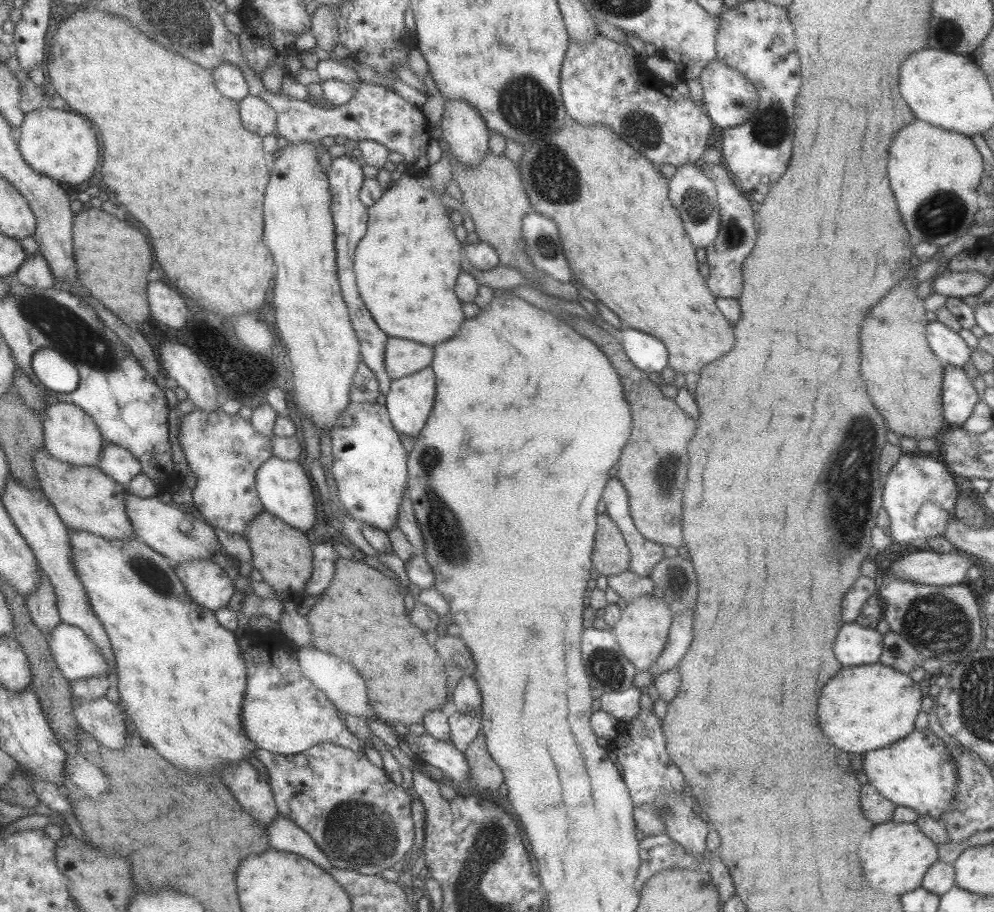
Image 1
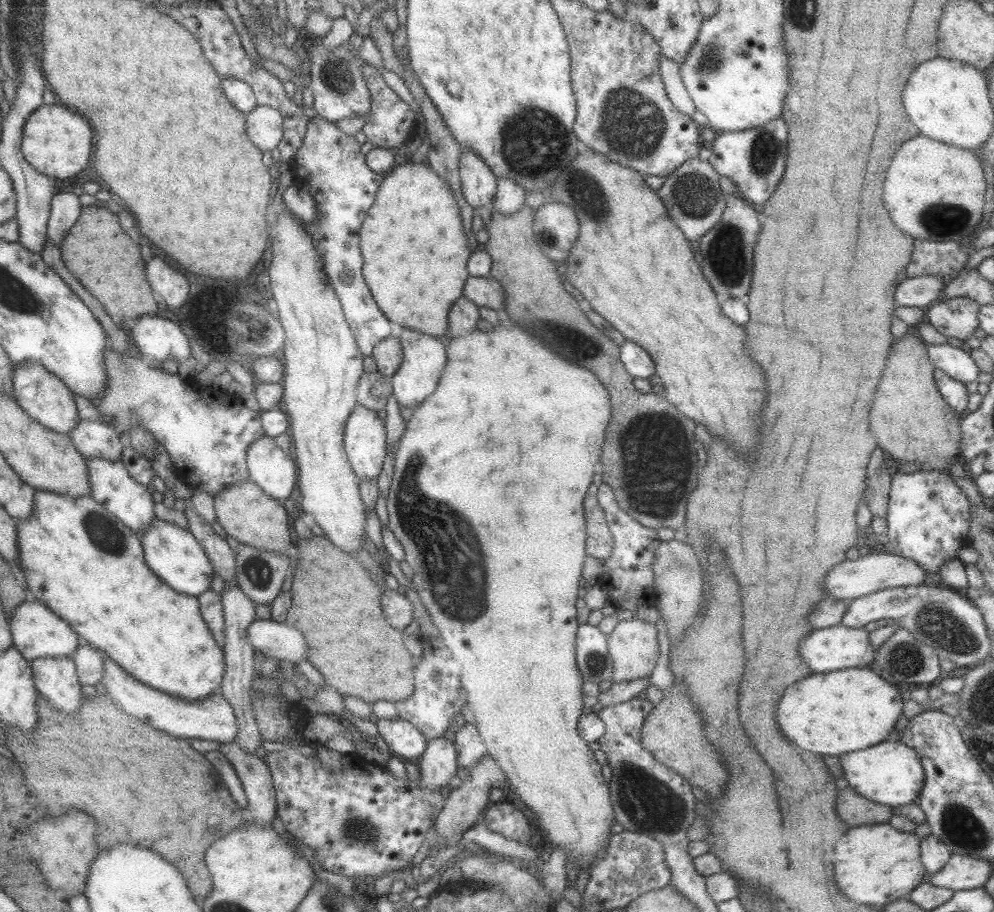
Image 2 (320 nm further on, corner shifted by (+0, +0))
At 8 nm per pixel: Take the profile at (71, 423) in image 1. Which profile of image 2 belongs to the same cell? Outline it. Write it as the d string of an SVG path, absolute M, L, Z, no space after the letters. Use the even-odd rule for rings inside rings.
M27 361L15 365L13 378L15 384L15 397L21 407L39 424L55 432L68 436L68 432L81 422L75 410L75 401L69 388L57 376L51 376L47 369L39 363Z

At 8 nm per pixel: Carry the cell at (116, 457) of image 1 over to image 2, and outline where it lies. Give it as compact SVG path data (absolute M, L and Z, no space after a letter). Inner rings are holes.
M83 419L68 432L74 447L87 459L117 460L125 444L112 425Z

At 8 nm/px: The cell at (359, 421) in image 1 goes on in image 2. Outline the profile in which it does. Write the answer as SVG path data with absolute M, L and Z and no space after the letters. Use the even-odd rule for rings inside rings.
M355 405L344 426L344 451L355 476L375 479L381 470L386 449L384 421L376 411Z

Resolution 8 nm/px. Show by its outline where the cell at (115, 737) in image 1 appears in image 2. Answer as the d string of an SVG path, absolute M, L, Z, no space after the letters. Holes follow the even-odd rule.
M41 657L31 659L29 665L39 695L60 711L78 711L83 695L74 661L69 657Z

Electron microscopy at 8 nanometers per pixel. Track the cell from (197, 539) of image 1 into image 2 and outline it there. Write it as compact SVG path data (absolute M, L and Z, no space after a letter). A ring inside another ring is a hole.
M85 458L84 461L90 484L90 497L109 514L115 516L119 523L127 526L134 533L147 528L155 517L152 507L154 502L151 499L151 491L147 485L135 482L120 459L110 461L99 458Z

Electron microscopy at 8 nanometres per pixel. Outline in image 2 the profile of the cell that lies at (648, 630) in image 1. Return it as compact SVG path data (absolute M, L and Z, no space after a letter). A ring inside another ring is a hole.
M631 616L625 617L623 621L618 621L614 629L607 635L606 640L608 656L612 662L610 682L618 683L649 677L659 654L656 636L657 630L653 624Z

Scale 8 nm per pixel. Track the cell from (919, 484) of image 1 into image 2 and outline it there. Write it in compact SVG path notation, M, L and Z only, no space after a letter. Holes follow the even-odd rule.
M917 470L907 474L895 472L890 478L885 516L887 526L885 534L888 539L880 549L886 553L913 560L926 573L937 573L944 562L956 558L959 548L968 544L970 507L959 484L946 473L931 470Z

